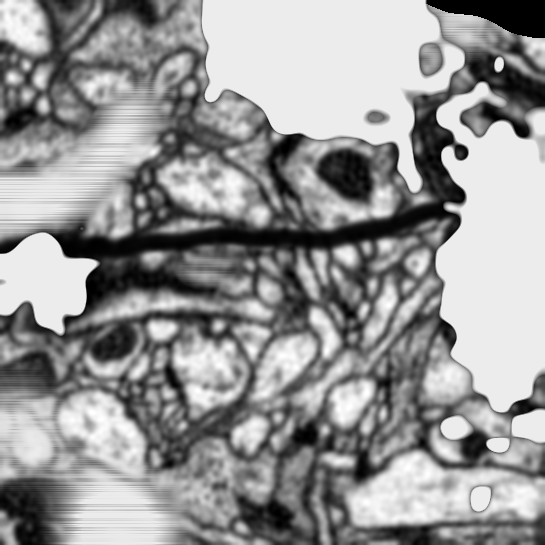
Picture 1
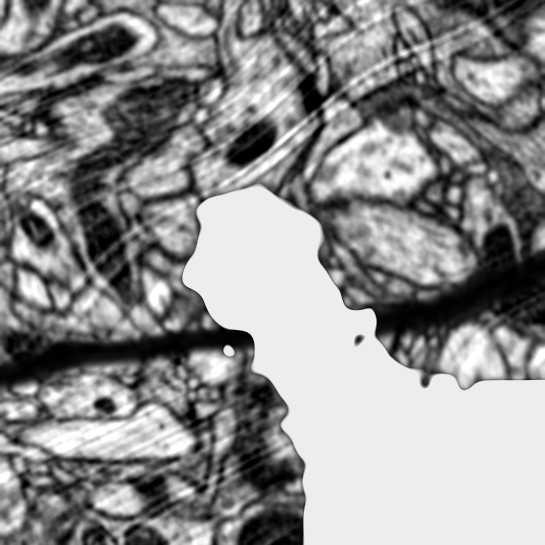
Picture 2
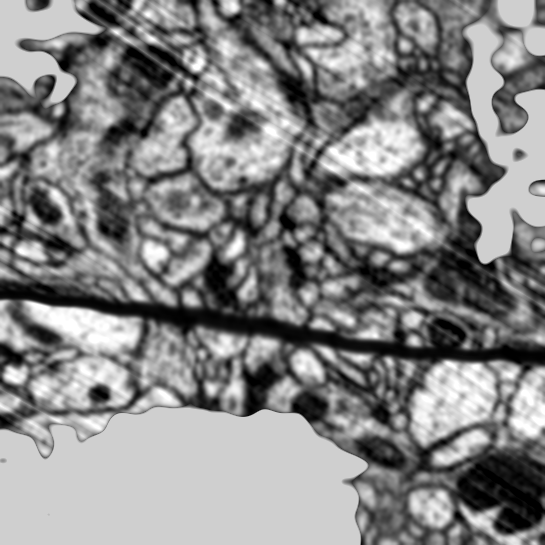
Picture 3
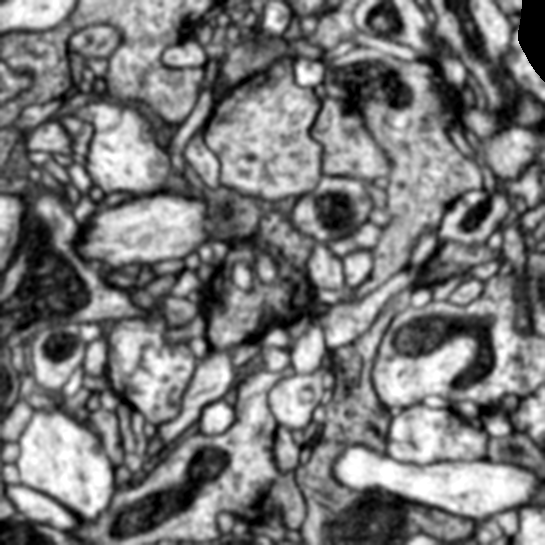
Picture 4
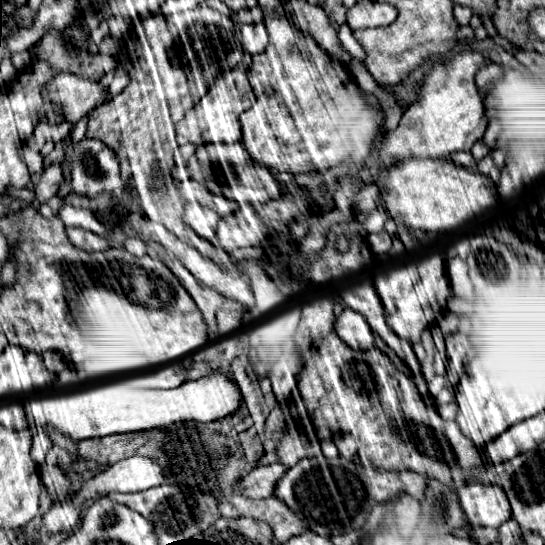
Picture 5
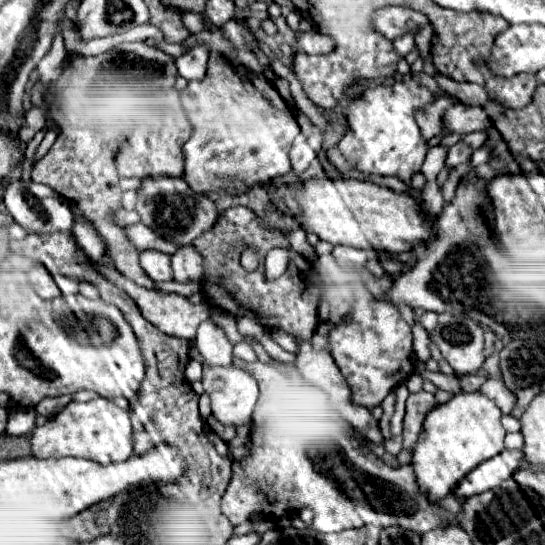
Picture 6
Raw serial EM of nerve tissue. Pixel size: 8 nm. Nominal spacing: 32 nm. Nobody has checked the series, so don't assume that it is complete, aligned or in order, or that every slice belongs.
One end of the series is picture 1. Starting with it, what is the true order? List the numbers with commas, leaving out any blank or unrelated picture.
1, 2, 3, 5, 4, 6

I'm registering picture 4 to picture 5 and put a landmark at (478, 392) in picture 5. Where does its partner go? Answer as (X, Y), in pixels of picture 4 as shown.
(87, 464)

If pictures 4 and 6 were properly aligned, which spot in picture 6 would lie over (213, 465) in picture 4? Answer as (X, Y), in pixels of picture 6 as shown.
(318, 456)

